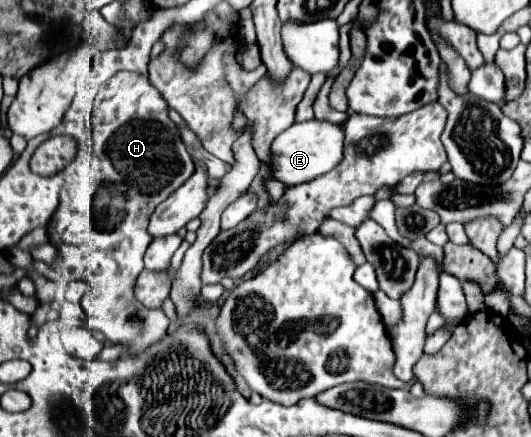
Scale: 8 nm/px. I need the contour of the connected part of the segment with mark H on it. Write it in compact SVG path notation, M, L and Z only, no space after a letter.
M119 71L109 81L105 81L99 89L99 95L95 97L91 113L91 131L95 147L93 161L99 167L93 183L93 193L85 195L83 187L61 189L59 207L53 213L51 223L47 225L49 243L59 249L59 261L55 263L55 271L61 273L65 279L85 279L91 285L89 293L83 297L83 311L89 317L91 329L101 331L111 343L127 345L129 357L139 355L151 343L159 341L169 329L169 319L163 309L147 309L133 297L133 283L145 267L143 255L153 239L147 233L151 213L195 171L193 159L179 135L179 129L169 119L167 111L169 105L145 75Z

